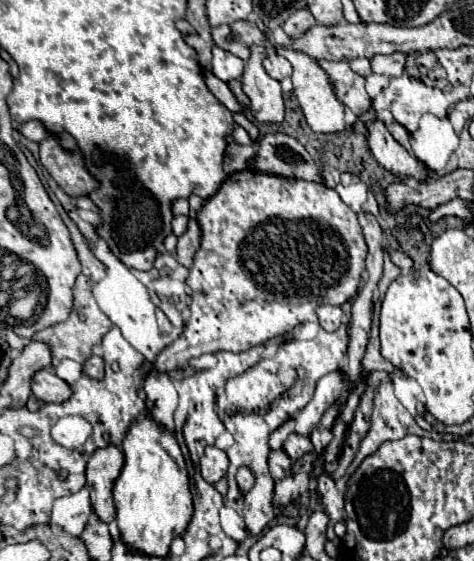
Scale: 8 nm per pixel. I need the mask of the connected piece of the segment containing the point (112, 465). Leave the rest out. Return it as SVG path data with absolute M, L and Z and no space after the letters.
M109 445L97 449L87 463L87 489L91 495L91 507L103 523L115 519L113 505L113 483L123 467L123 453Z

